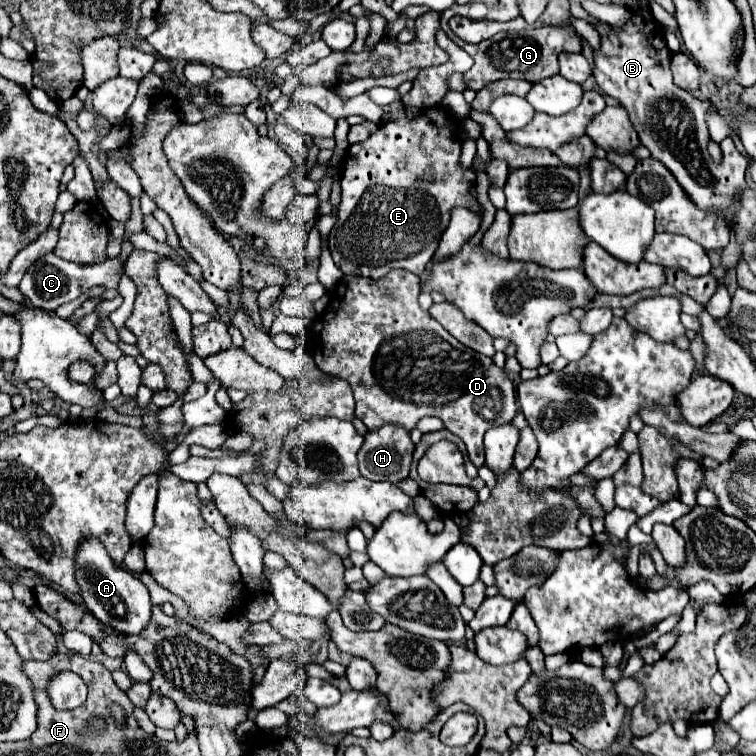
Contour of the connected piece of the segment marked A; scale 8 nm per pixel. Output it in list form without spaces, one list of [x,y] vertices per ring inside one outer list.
[[[82,538],[78,548],[80,550],[74,558],[76,582],[78,582],[78,588],[82,590],[82,600],[86,608],[100,622],[106,622],[108,626],[112,626],[114,630],[120,630],[122,634],[140,634],[148,626],[150,614],[152,614],[148,588],[130,570],[116,566],[114,560],[108,556],[106,548],[102,548],[102,542],[98,542],[98,538]]]

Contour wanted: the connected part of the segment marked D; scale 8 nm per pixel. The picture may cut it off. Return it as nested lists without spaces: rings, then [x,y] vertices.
[[[392,270],[380,280],[344,276],[320,316],[322,332],[318,332],[320,356],[314,356],[316,364],[326,374],[348,380],[356,398],[356,416],[370,432],[384,424],[402,426],[410,432],[420,418],[436,416],[444,422],[446,430],[466,444],[468,458],[476,468],[480,468],[485,462],[484,432],[494,426],[510,424],[518,412],[512,380],[506,370],[492,362],[492,358],[474,352],[452,338],[426,310],[418,306],[418,294],[418,276],[406,270]]]

